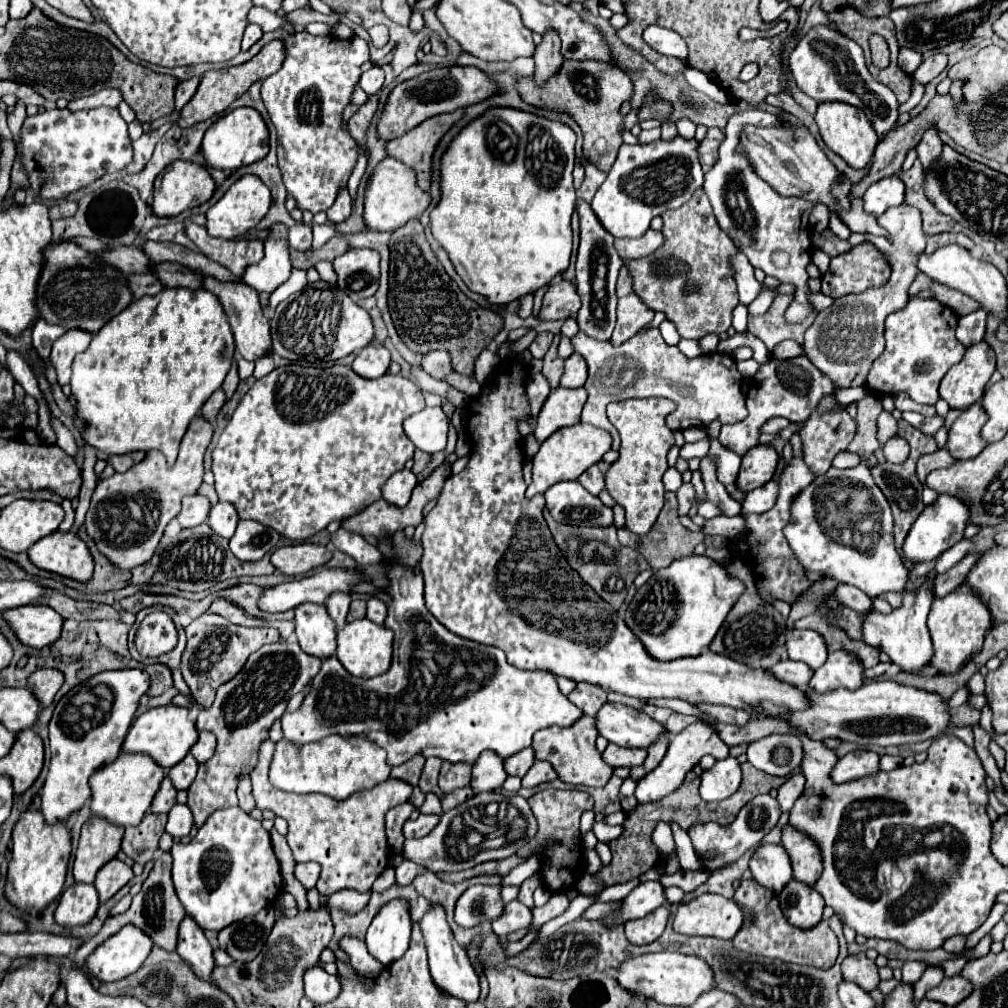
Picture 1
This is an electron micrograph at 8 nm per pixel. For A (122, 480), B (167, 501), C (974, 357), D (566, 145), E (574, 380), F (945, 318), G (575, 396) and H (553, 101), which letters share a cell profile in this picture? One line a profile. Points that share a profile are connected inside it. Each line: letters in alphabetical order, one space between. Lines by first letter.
A B
C
D
E
F
G
H

